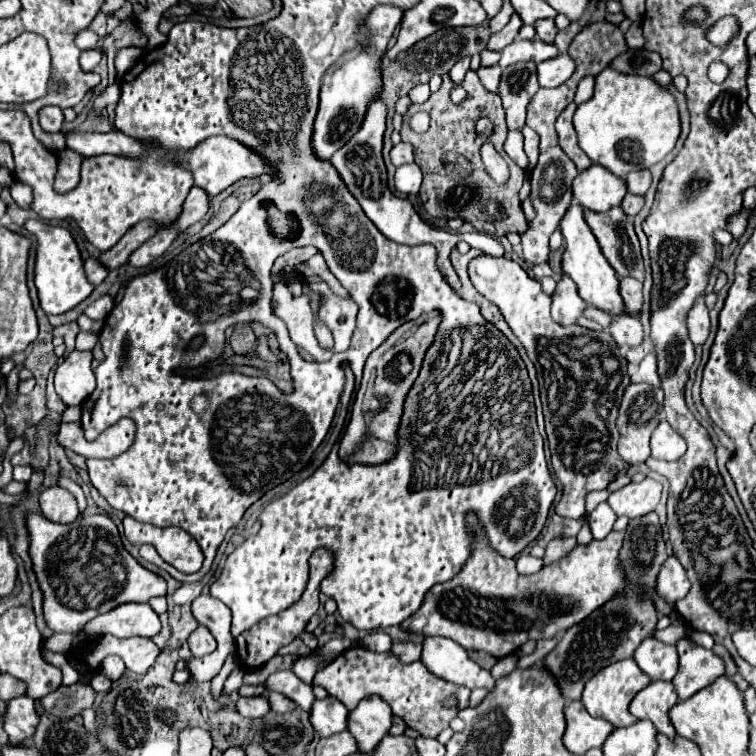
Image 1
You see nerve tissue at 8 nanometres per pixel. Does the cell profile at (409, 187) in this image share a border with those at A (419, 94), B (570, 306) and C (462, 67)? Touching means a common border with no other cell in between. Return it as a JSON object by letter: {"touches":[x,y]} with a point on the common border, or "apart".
{"A":"apart","B":"apart","C":"apart"}

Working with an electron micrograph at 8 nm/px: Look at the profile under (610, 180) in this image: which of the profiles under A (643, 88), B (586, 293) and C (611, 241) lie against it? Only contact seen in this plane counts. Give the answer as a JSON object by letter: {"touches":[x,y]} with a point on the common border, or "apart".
{"A":{"touches":[608,170]},"B":{"touches":[578,203]},"C":{"touches":[601,211]}}

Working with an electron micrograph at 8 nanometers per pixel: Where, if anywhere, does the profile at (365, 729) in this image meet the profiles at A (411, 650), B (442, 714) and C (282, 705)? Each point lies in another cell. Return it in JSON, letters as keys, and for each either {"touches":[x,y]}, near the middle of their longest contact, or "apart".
{"A":"apart","B":{"touches":[375,695]},"C":"apart"}

